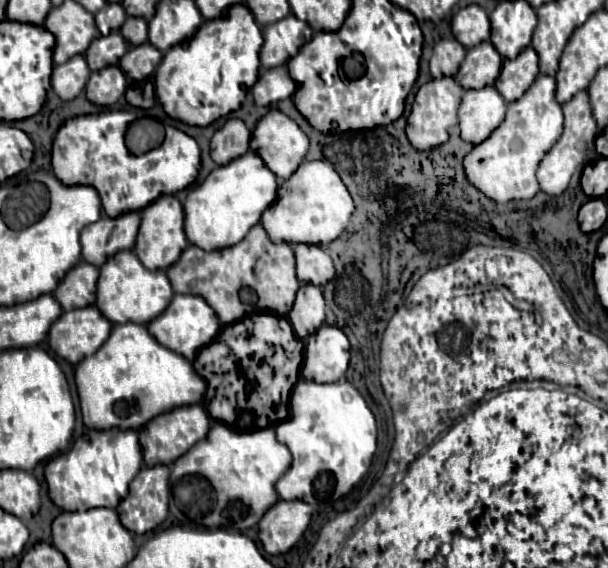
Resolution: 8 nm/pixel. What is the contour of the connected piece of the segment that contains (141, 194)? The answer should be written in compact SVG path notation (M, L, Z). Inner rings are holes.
M109 110L109 112L99 112L99 114L77 116L77 118L67 120L59 128L59 132L53 140L51 164L53 164L55 176L65 184L89 184L89 186L97 188L101 202L103 202L103 210L111 218L117 218L125 212L143 210L145 206L155 202L161 194L175 194L175 192L187 188L197 178L199 168L201 168L201 152L199 152L197 142L173 126L167 128L167 136L159 148L155 148L143 156L133 156L125 146L125 130L131 120L133 120L133 112L127 112L127 110Z

